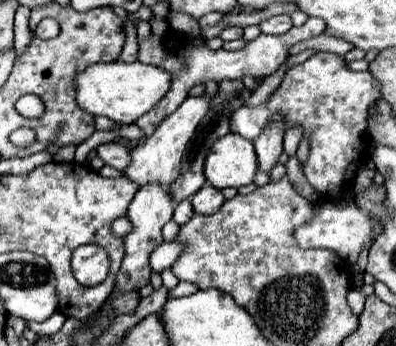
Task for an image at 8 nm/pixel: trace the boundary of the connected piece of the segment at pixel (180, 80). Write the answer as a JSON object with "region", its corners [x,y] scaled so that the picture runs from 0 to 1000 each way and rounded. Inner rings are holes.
{"region":[[[780,49],[770,72],[740,78],[715,101],[654,101],[644,118],[624,124],[609,147],[568,147],[568,142],[533,147],[513,113],[492,130],[487,113],[457,107],[442,95],[417,101],[417,107],[391,107],[381,95],[361,118],[351,118],[346,171],[356,182],[381,182],[381,188],[396,188],[396,194],[427,205],[432,211],[432,257],[422,263],[412,292],[402,292],[402,303],[391,303],[391,315],[381,315],[381,327],[366,327],[341,355],[366,379],[366,390],[381,390],[396,373],[396,361],[472,286],[472,269],[487,246],[523,240],[523,234],[558,240],[568,228],[588,234],[588,228],[609,228],[609,223],[644,223],[644,228],[674,223],[674,217],[694,211],[720,182],[735,130],[785,113],[785,107],[801,107],[816,95],[816,84],[821,84],[821,61],[806,61],[806,49]],[[452,142],[462,142],[462,147],[452,147]]]}

